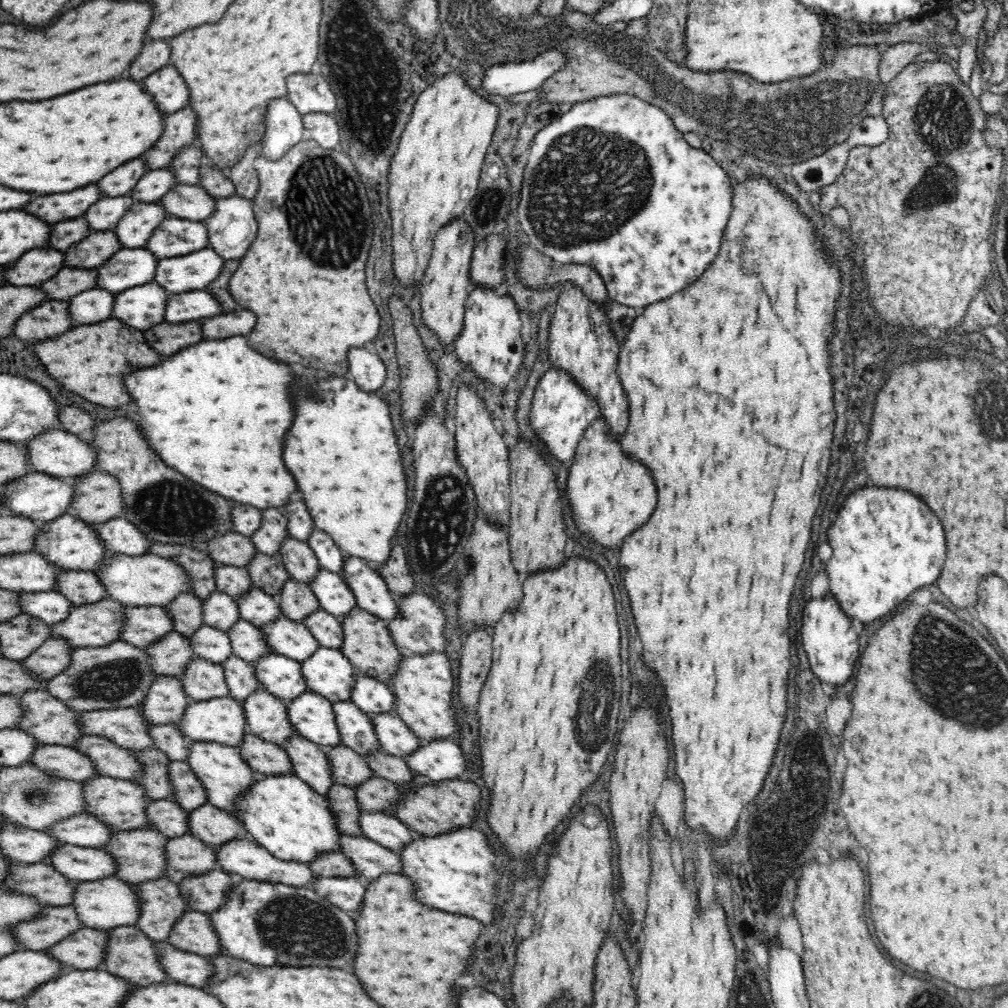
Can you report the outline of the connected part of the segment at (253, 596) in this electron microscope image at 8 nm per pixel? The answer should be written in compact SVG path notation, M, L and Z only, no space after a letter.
M253 588L242 596L234 596L234 599L240 609L240 618L251 622L259 629L283 616L276 597L270 596L258 588Z

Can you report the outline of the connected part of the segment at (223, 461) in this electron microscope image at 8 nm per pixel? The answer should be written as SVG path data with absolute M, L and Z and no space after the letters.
M244 336L222 340L206 338L191 346L156 368L144 368L126 376L126 388L138 406L138 422L150 446L168 466L204 488L236 500L235 503L260 510L286 507L290 496L298 492L298 486L282 460L284 436L294 420L294 406L290 402L294 372L284 362L266 358L252 350Z

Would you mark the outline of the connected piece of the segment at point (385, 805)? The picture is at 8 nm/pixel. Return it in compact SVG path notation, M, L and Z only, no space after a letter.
M373 775L370 780L362 782L360 786L354 787L356 791L356 801L362 811L383 812L391 814L392 806L400 798L402 792L397 788L397 784Z

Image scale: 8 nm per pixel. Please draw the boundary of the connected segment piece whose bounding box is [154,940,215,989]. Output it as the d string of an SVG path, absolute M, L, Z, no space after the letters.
M167 940L155 941L154 947L172 982L204 989L215 974L214 965L207 957L180 950Z

